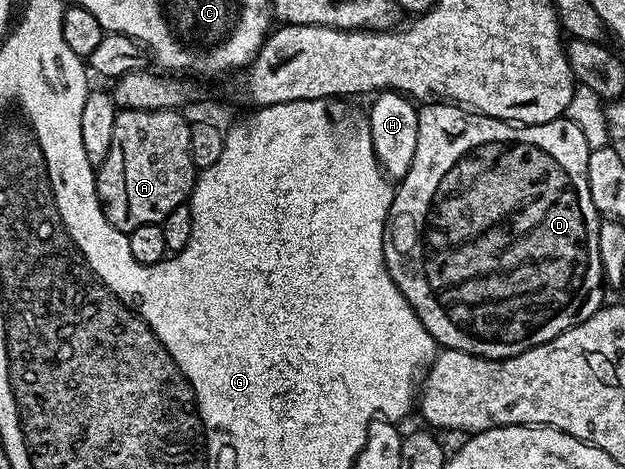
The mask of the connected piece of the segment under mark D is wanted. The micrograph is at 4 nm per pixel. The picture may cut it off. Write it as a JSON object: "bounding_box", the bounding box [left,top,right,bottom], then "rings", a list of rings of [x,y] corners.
{"bounding_box":[384,102,605,360],"rings":[[[428,102],[418,114],[418,150],[406,178],[395,185],[388,221],[384,227],[384,261],[394,286],[410,302],[414,314],[426,326],[441,349],[453,348],[482,356],[486,360],[505,360],[539,344],[550,342],[558,334],[586,322],[605,303],[602,262],[598,258],[598,230],[601,215],[590,198],[588,153],[582,130],[565,118],[545,124],[514,124],[493,116],[479,115],[459,104]]]}

